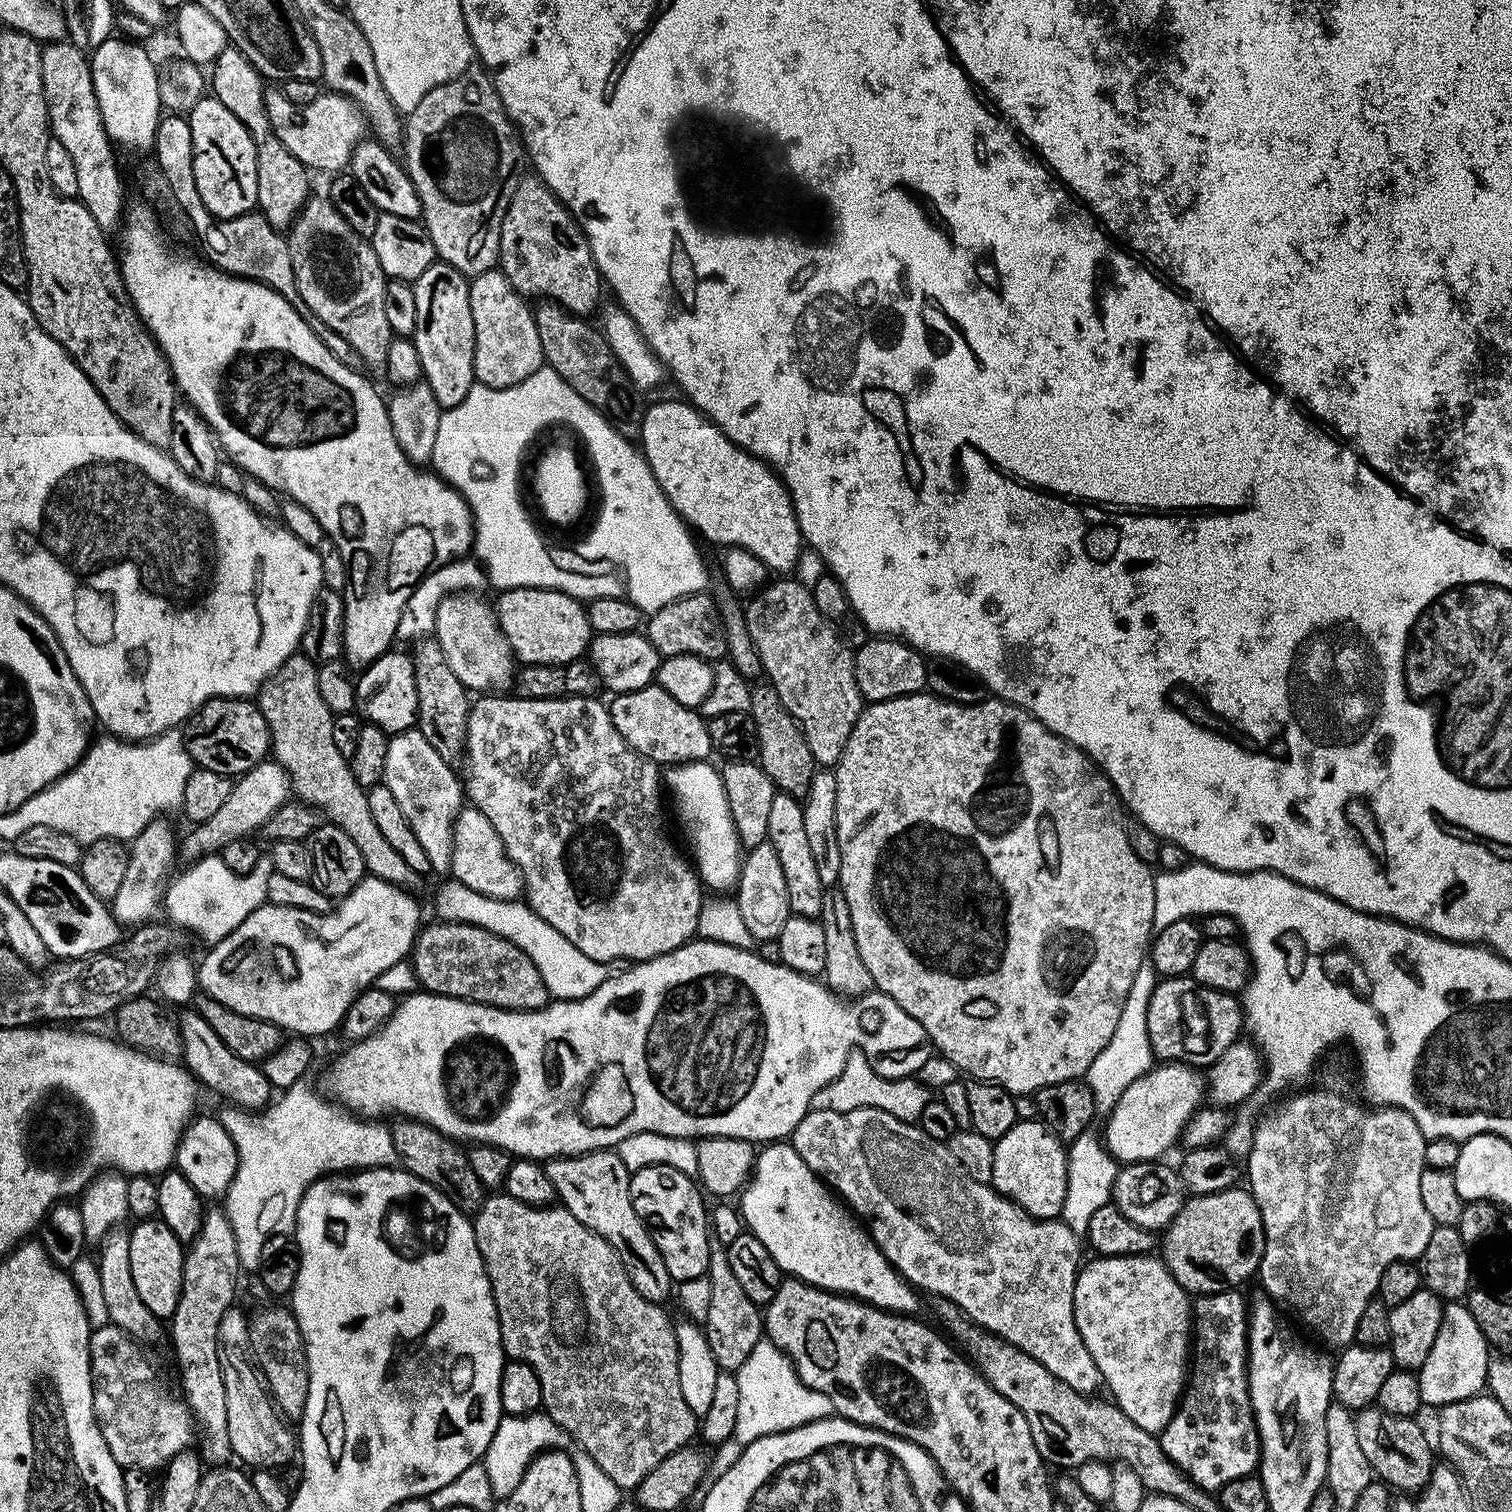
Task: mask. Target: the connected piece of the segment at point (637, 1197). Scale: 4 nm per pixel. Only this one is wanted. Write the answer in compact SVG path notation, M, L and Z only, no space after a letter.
M650 1165L644 1169L631 1173L630 1198L634 1202L634 1210L638 1218L648 1227L648 1233L654 1238L654 1246L662 1254L662 1262L666 1262L666 1270L670 1270L673 1282L698 1279L708 1271L710 1250L714 1247L713 1237L710 1235L710 1208L704 1205L705 1193L698 1187L693 1177L683 1173L670 1165Z

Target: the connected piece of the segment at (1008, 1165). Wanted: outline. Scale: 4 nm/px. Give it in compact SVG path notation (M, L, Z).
M1024 1118L1017 1119L1016 1124L1010 1126L1010 1130L1006 1130L1006 1134L1002 1134L1002 1138L998 1138L994 1142L994 1174L992 1175L991 1185L1001 1196L1005 1196L1008 1200L1012 1200L1026 1214L1030 1214L1034 1217L1035 1220L1057 1219L1057 1217L1060 1216L1062 1206L1066 1202L1066 1190L1068 1189L1068 1154L1065 1145L1048 1129L1047 1124L1045 1124L1043 1120L1039 1118L1033 1118L1033 1120L1024 1120Z

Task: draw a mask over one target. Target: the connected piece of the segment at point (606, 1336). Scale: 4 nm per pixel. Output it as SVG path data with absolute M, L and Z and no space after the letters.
M488 1194L483 1204L471 1217L474 1238L478 1242L478 1250L484 1259L484 1269L492 1287L492 1297L496 1299L496 1313L500 1319L500 1341L504 1347L505 1357L526 1362L538 1374L538 1382L542 1382L542 1408L548 1417L567 1432L578 1444L579 1451L585 1452L602 1468L606 1477L617 1484L621 1490L634 1490L674 1450L685 1447L692 1435L698 1432L698 1417L686 1406L686 1398L682 1398L682 1385L678 1382L678 1342L674 1320L663 1311L661 1305L650 1302L634 1290L630 1278L626 1274L620 1256L594 1230L590 1230L570 1210L563 1206L539 1208L526 1202L518 1202L518 1198L507 1194Z

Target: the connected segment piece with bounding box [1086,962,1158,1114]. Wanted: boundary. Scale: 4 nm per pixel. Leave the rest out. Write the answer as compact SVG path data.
M1145 962L1134 974L1134 983L1130 986L1130 994L1126 994L1126 1002L1122 1006L1122 1015L1118 1017L1118 1026L1106 1042L1102 1054L1090 1062L1090 1070L1086 1077L1090 1090L1094 1094L1097 1113L1111 1113L1113 1106L1126 1094L1126 1086L1138 1078L1142 1078L1154 1067L1154 1057L1150 1046L1150 1034L1146 1030L1146 1010L1150 1006L1150 994L1154 994L1158 977L1151 963Z

